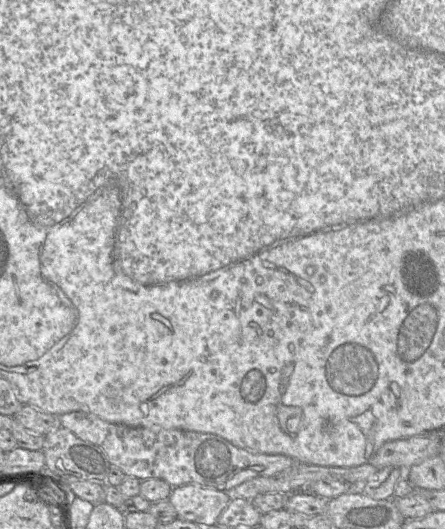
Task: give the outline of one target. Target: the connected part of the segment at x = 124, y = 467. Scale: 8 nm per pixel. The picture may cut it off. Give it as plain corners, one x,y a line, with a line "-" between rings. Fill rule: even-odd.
72,411
59,416
62,428
68,429
78,438
99,446
106,454
111,465
120,468
126,476
146,480
158,478
165,480
173,488
186,484
229,491
241,483
262,476
271,476
292,467
297,462
283,454
265,454
239,448
228,440
210,433
200,433
182,429
165,429
162,427
130,427
107,422
95,415

